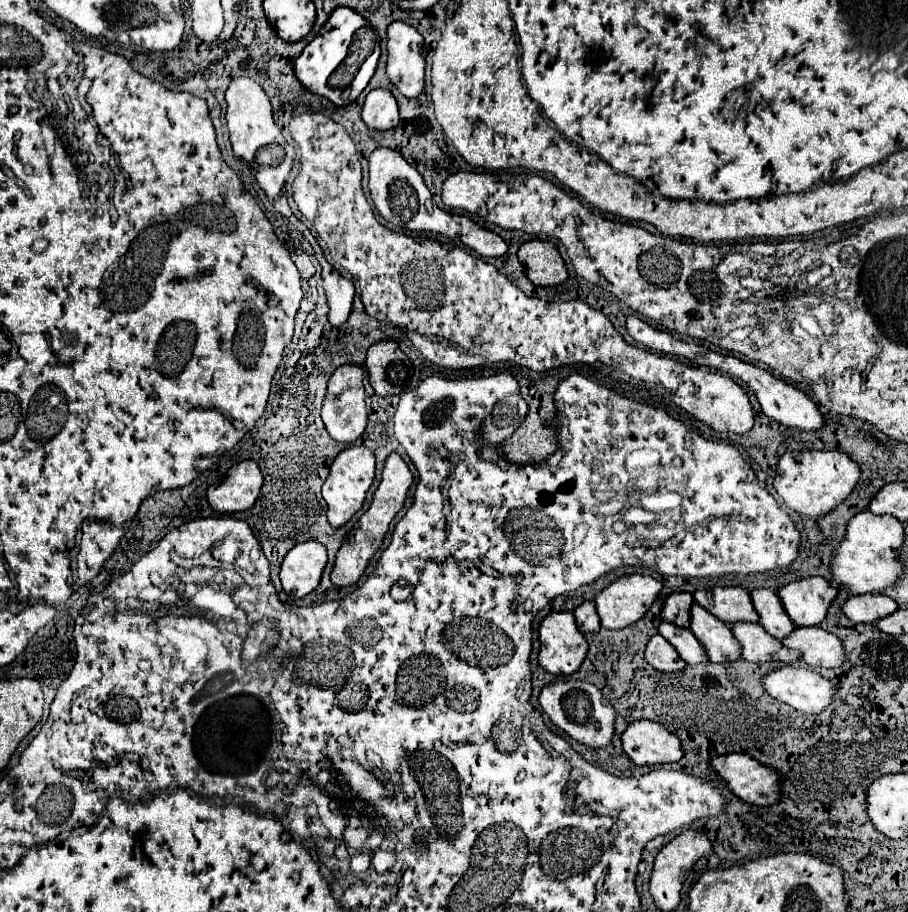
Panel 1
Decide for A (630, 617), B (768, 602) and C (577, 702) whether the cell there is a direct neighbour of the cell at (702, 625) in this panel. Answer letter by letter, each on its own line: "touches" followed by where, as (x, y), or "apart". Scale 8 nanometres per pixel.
A: apart
B: apart
C: apart

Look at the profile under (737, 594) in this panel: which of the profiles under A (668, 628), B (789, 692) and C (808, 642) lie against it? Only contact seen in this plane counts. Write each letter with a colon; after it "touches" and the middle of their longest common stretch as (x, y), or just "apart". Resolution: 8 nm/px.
A: apart
B: apart
C: apart

